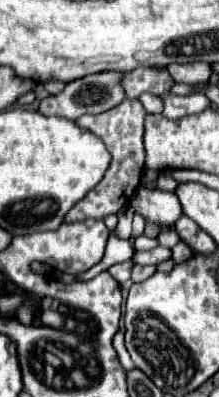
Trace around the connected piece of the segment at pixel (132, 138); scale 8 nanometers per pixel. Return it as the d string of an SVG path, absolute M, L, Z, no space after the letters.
M123 100L119 106L103 112L103 114L85 114L77 120L77 126L91 130L95 136L99 136L111 154L109 168L103 176L103 180L93 188L83 200L79 200L67 214L65 222L73 220L85 220L85 218L105 218L109 214L117 214L133 196L133 192L139 188L141 170L145 166L145 154L143 154L143 120L145 120L145 108L139 100Z

